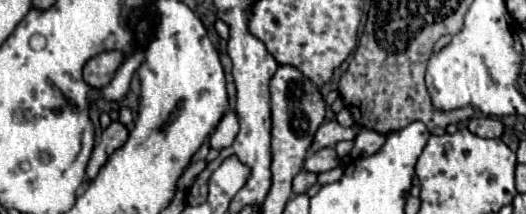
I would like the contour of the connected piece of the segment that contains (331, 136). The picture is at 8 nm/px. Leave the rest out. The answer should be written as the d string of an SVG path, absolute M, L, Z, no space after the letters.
M336 120L324 122L316 132L316 138L312 142L310 152L316 152L316 150L326 148L326 146L336 146L342 140L354 140L356 132L360 132L360 126L356 126L356 124L352 128L344 128Z

